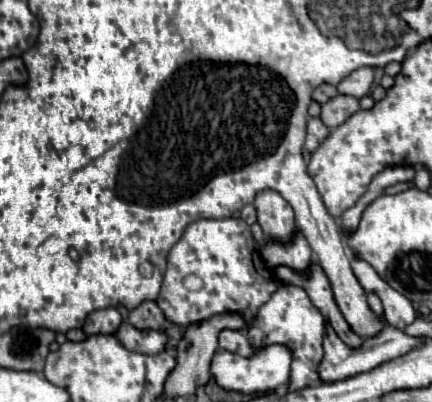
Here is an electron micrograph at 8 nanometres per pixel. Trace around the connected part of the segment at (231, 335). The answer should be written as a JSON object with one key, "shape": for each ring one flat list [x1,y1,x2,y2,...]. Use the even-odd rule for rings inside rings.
{"shape":[[229,328,219,332,219,348,241,354,241,356,251,356,253,352,247,336,241,330,229,330]]}

